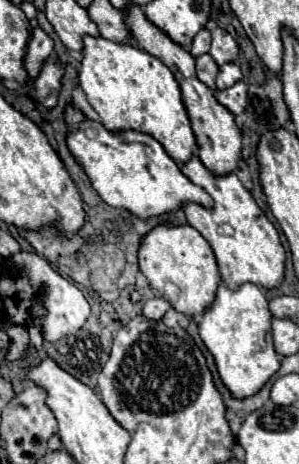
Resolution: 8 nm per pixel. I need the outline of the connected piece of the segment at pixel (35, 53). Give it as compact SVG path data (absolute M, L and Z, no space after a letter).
M34 28L32 34L32 42L28 46L28 54L26 54L26 70L30 74L30 78L36 78L42 62L54 52L54 42L52 38L42 30L42 28Z

